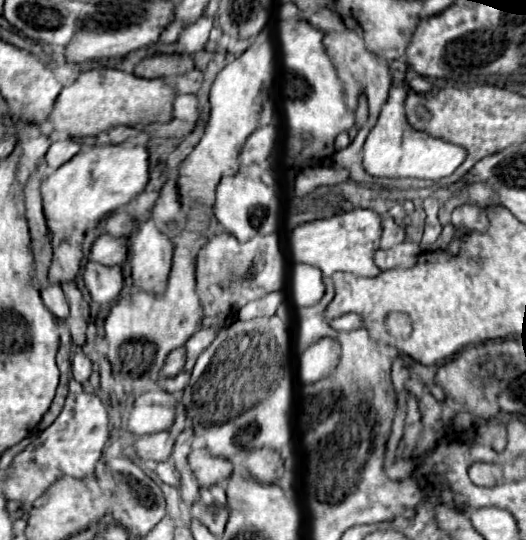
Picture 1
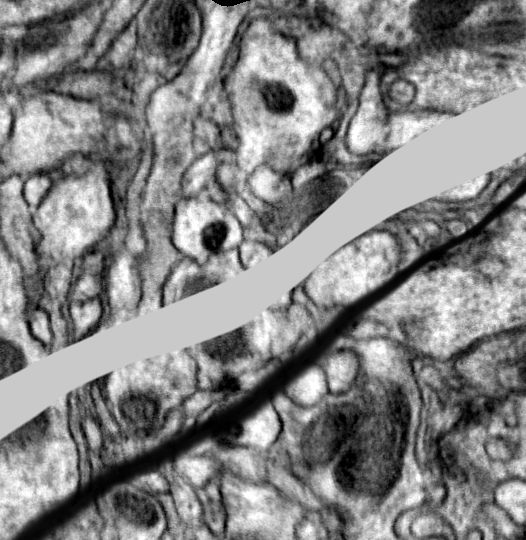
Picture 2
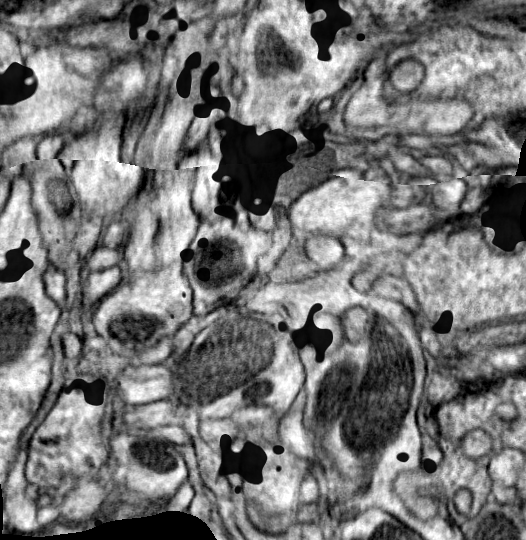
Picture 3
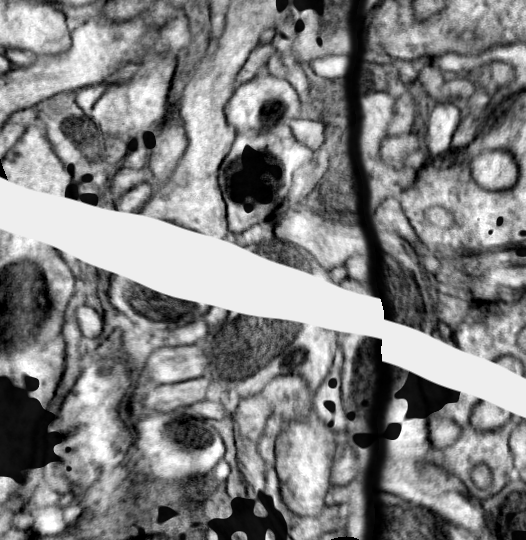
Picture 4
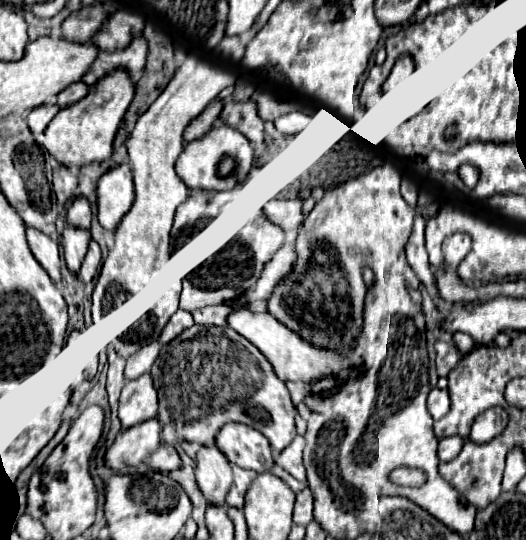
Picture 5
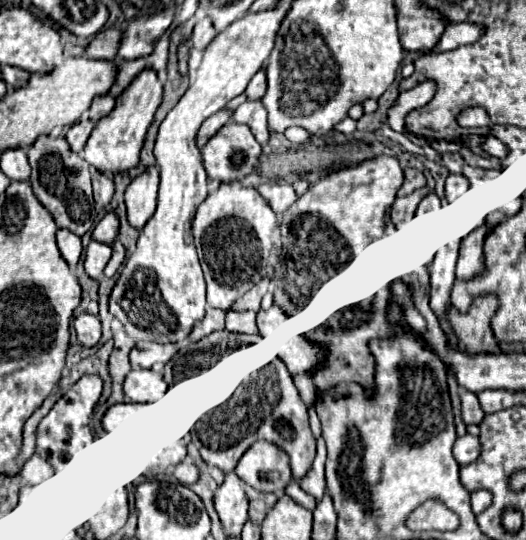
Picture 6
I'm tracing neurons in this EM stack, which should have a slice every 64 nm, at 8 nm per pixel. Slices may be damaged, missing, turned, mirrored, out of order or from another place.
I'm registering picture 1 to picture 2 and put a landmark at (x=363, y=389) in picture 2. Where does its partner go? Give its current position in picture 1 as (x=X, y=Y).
(x=334, y=380)

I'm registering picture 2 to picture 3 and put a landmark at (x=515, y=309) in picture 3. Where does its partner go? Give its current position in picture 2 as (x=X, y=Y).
(x=510, y=324)

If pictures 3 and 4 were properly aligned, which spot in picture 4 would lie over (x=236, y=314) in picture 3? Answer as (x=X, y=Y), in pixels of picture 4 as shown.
(x=272, y=233)

